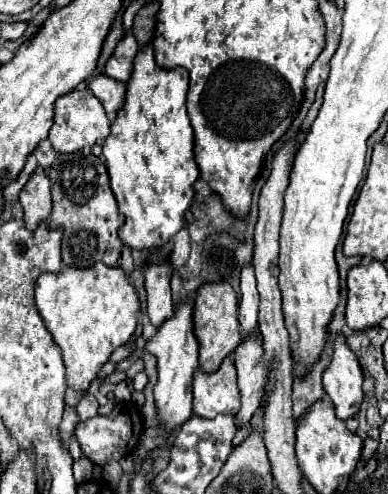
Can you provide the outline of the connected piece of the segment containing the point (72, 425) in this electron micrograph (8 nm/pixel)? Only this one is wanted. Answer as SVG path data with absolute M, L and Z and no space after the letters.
M67 408L67 410L65 410L65 416L63 416L63 420L61 420L61 426L59 426L61 442L63 442L65 448L69 448L69 440L71 440L71 436L73 436L77 424L79 424L77 410L75 410L75 408Z

